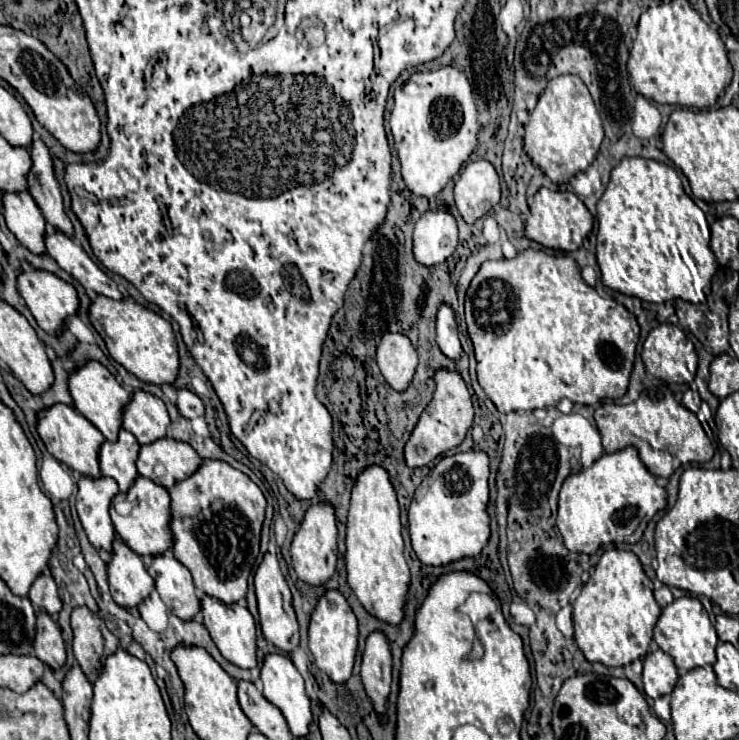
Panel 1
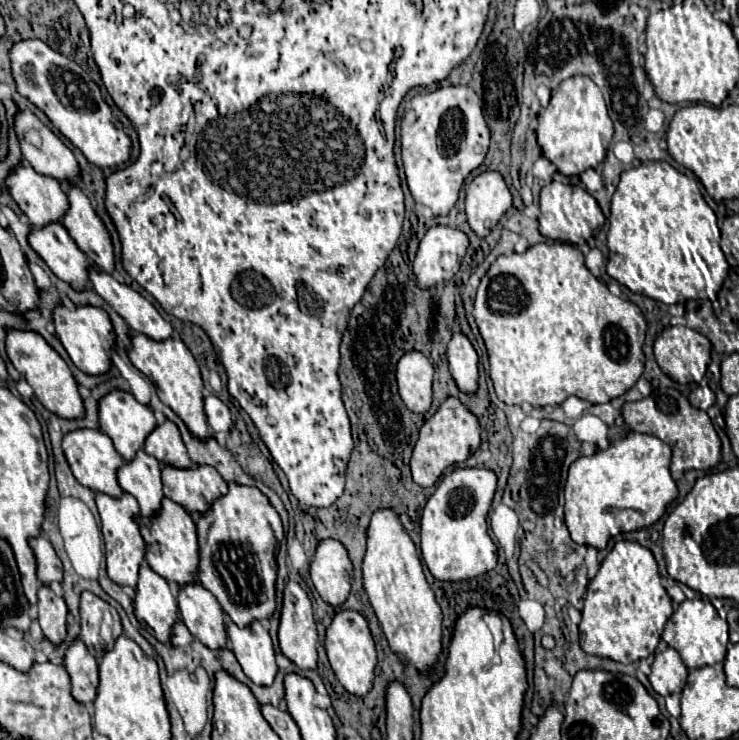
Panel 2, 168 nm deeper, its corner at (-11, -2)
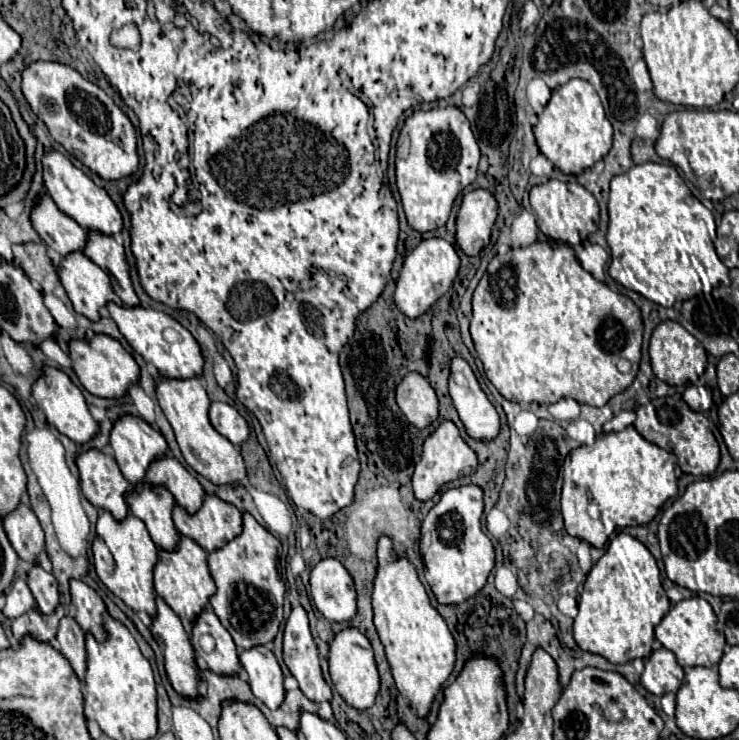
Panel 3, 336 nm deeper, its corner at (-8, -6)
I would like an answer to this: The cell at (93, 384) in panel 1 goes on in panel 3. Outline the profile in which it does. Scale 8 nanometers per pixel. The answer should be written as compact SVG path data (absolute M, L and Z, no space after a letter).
M123 416L111 430L111 448L123 476L135 486L143 482L151 462L163 458L169 446L163 434L141 418Z

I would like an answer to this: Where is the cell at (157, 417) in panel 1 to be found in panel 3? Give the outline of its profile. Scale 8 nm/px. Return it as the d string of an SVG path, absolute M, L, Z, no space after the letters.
M165 456L161 460L155 460L147 472L147 484L157 488L167 488L175 504L181 506L187 514L195 514L205 500L205 492L199 486L199 482L171 456Z

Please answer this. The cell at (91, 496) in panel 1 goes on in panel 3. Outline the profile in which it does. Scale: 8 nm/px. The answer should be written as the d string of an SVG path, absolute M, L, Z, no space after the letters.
M101 510L95 526L93 558L97 576L117 598L121 598L135 612L145 612L151 618L157 616L157 594L153 590L153 566L157 564L157 546L153 544L145 524L139 518L129 514L125 520L119 522L109 512Z

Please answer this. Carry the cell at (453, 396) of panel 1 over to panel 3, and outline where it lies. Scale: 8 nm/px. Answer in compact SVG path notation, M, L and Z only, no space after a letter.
M443 422L423 444L423 454L421 454L421 460L415 466L415 474L413 474L415 498L421 502L427 502L441 490L441 486L445 486L447 482L453 482L461 476L471 476L475 470L477 470L475 452L465 444L463 438L459 438L459 430L453 422Z

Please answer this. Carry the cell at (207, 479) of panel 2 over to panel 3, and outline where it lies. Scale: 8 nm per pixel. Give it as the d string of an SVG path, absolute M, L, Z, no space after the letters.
M205 496L205 502L203 502L201 510L195 512L195 514L187 514L183 508L175 506L173 520L175 520L177 530L183 536L193 538L207 552L219 550L221 546L225 546L225 542L231 542L233 538L237 538L237 534L241 534L241 512L235 506L219 500L217 496Z

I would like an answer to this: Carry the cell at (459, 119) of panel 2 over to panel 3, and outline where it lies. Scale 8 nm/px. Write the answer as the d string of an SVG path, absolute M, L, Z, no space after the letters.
M457 106L417 110L405 120L397 140L395 172L401 204L413 230L425 234L445 226L457 194L477 176L479 156L469 120Z

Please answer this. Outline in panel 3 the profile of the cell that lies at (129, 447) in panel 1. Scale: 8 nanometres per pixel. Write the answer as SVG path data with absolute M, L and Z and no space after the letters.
M141 482L127 496L131 514L141 518L147 526L153 542L163 550L175 550L179 532L173 524L173 496L165 488L151 488Z

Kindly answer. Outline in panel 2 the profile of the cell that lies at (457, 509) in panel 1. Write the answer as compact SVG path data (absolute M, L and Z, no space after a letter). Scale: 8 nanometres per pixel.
M456 468L450 476L444 476L436 488L436 492L428 498L424 510L422 510L422 558L432 572L434 578L438 580L466 580L466 578L476 578L488 570L492 570L498 562L498 548L494 540L488 534L488 510L494 498L496 490L496 474L488 468Z

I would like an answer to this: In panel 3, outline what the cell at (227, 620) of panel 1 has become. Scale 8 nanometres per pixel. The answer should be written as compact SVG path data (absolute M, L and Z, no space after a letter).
M255 646L251 650L239 650L239 660L249 674L253 694L265 702L267 708L277 710L285 700L283 672L267 646Z

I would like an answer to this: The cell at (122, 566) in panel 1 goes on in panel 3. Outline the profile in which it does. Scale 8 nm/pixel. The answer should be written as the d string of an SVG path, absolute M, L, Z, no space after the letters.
M157 598L157 618L153 618L151 632L165 654L167 678L169 678L171 686L175 688L175 692L185 696L185 698L191 698L191 700L199 698L199 688L197 688L199 686L199 674L197 674L197 662L195 662L195 654L193 654L191 636L185 630L185 626L181 624L181 618L161 598Z

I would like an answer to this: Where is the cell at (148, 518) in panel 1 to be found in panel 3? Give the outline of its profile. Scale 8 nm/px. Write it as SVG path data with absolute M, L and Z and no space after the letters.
M181 536L181 542L173 552L159 548L159 562L155 566L155 592L179 618L193 624L209 606L213 590L217 588L213 586L213 578L209 574L207 552L201 546L197 546L191 538Z

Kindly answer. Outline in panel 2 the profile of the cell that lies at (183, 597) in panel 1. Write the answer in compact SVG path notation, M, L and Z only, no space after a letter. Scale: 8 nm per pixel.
M196 582L184 584L178 592L178 610L194 638L214 650L226 646L226 628L220 604L208 590L204 590L204 586Z

